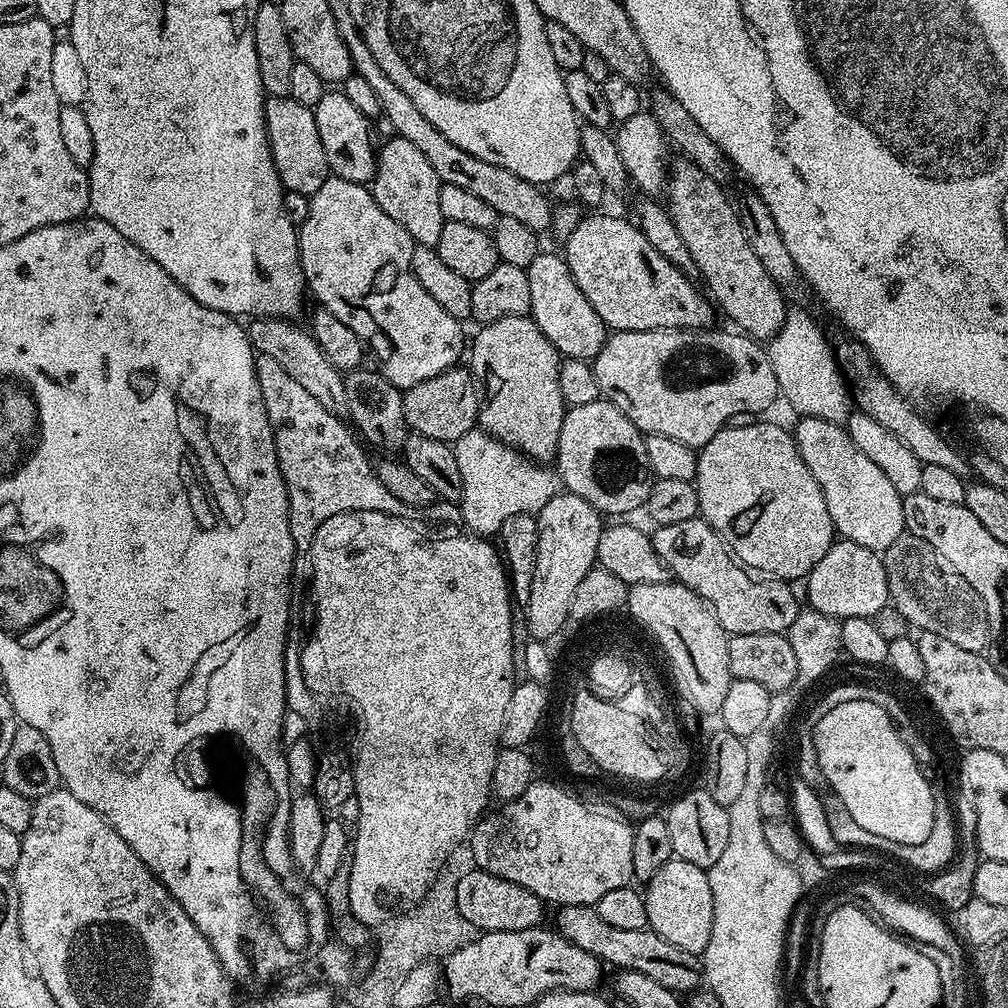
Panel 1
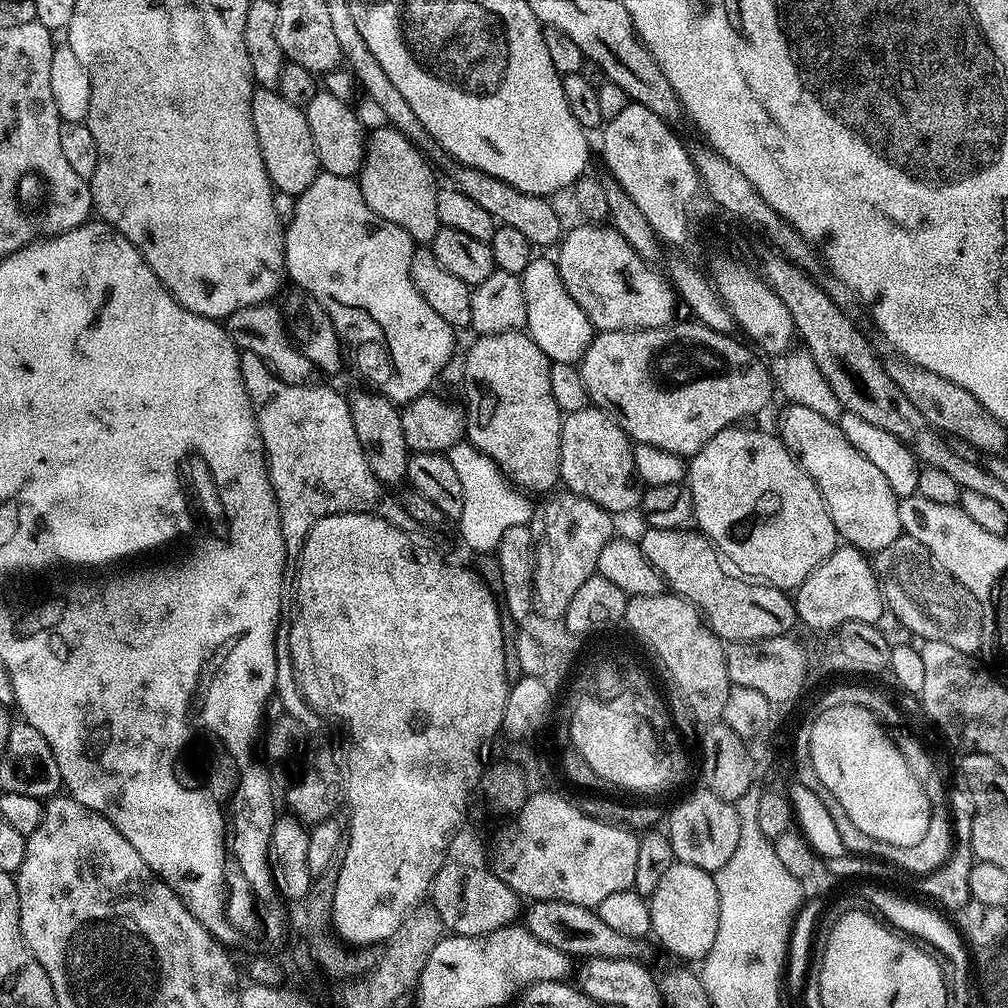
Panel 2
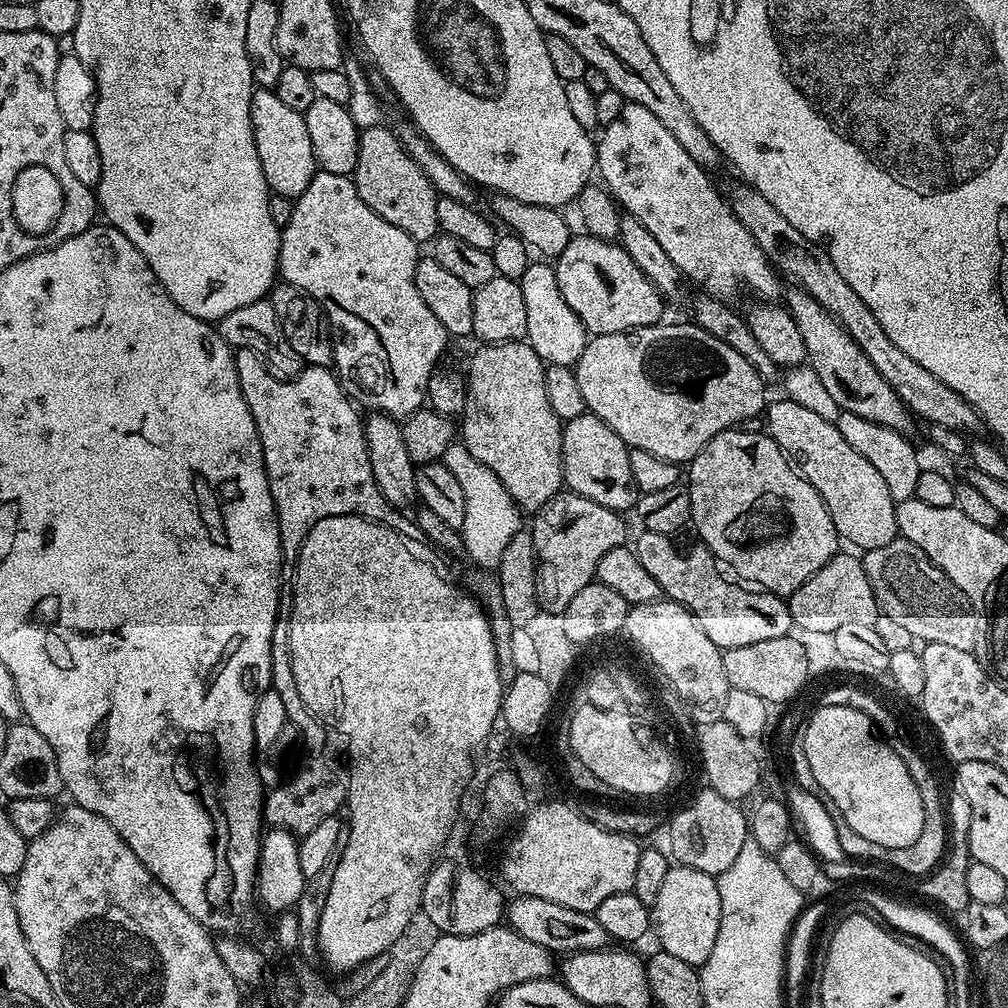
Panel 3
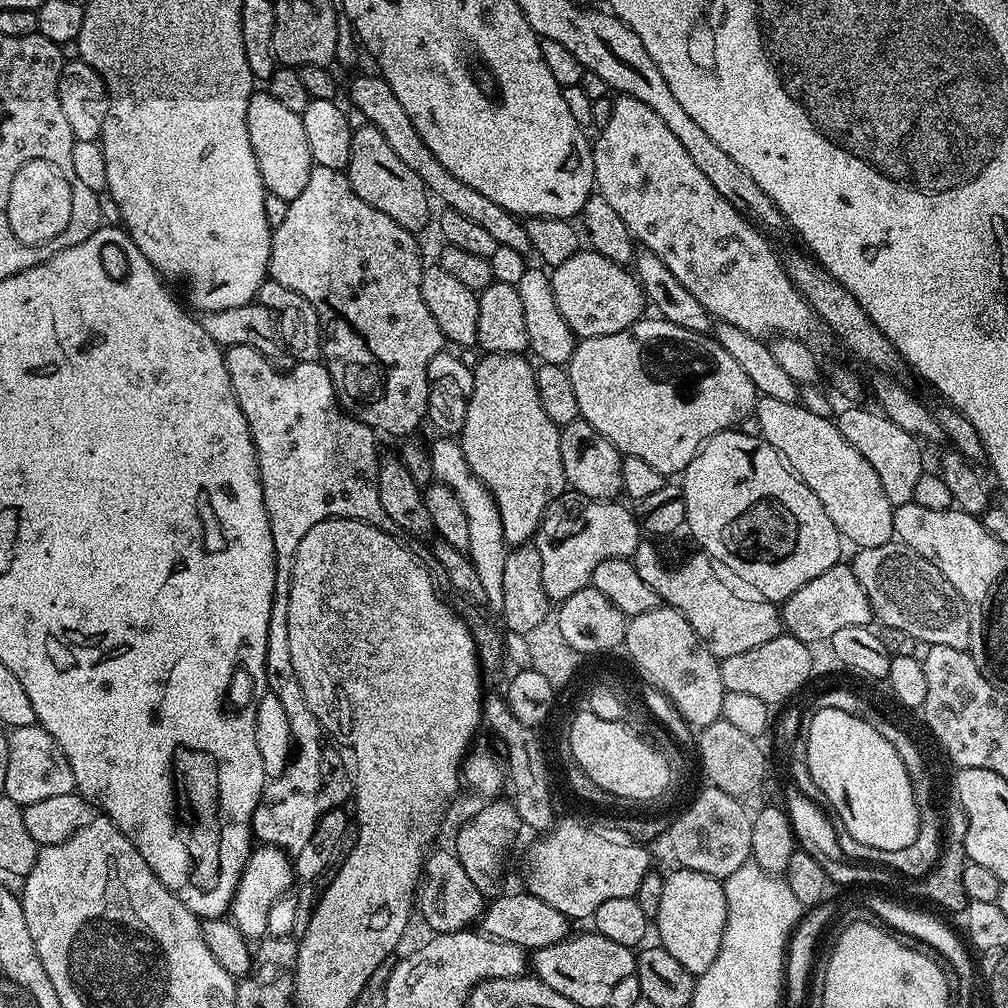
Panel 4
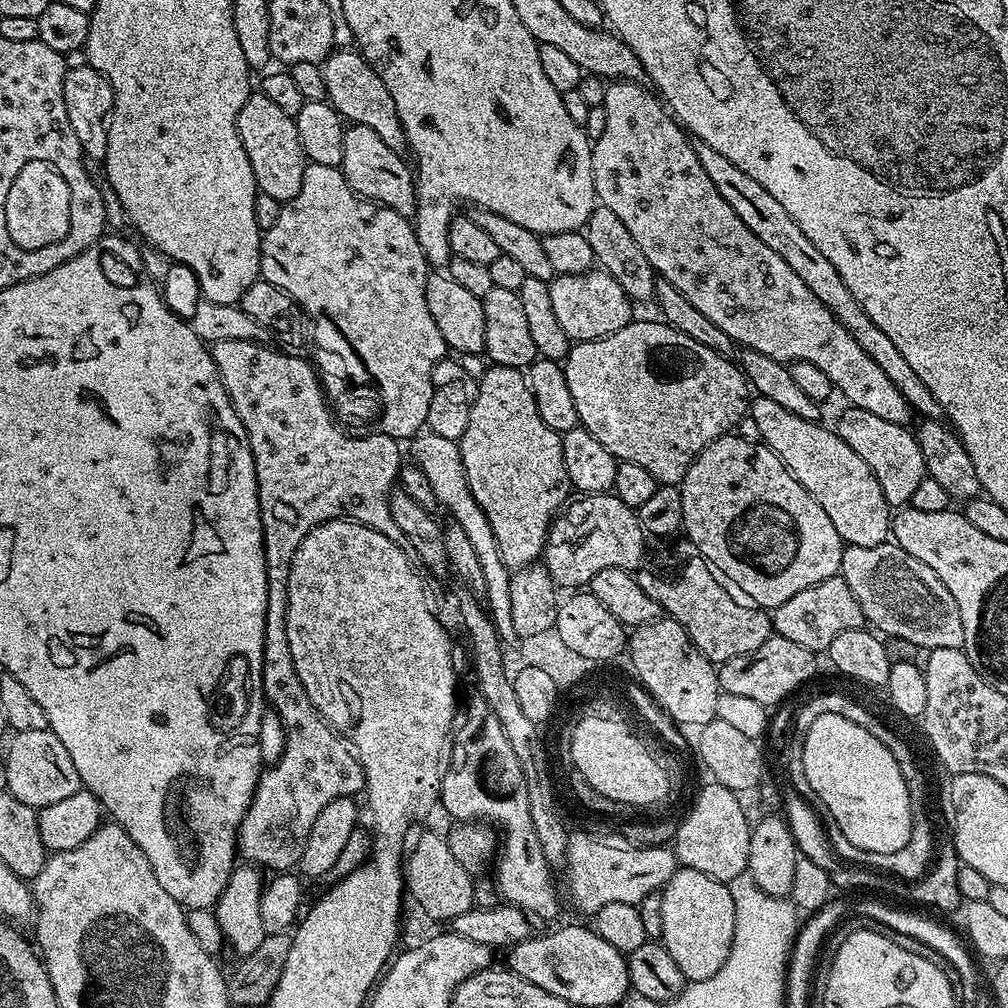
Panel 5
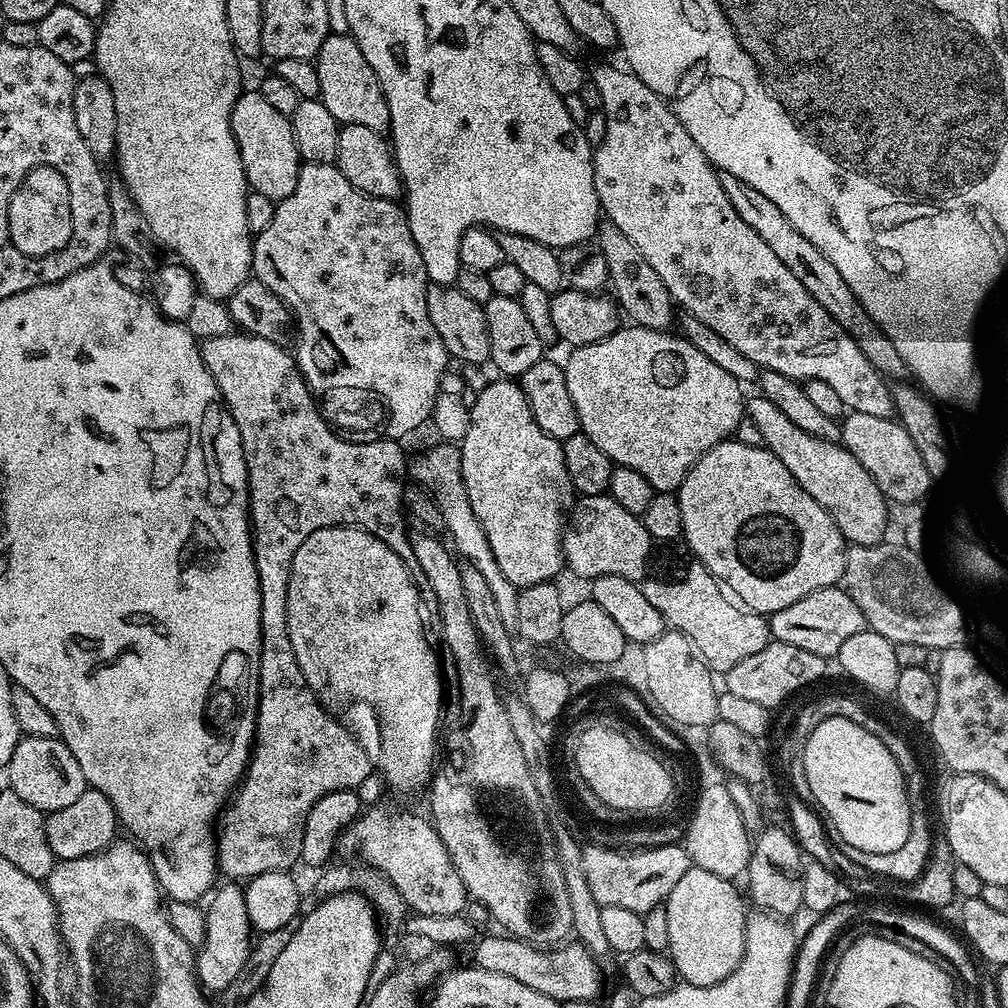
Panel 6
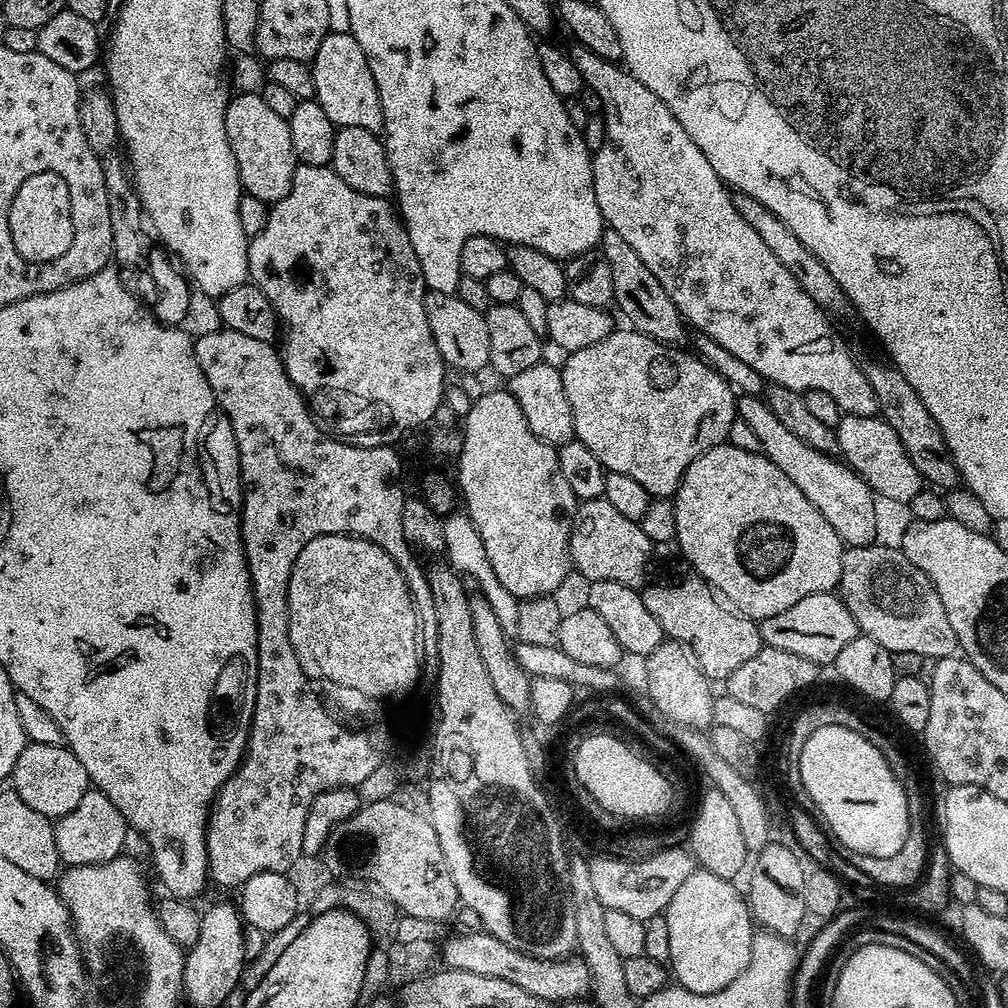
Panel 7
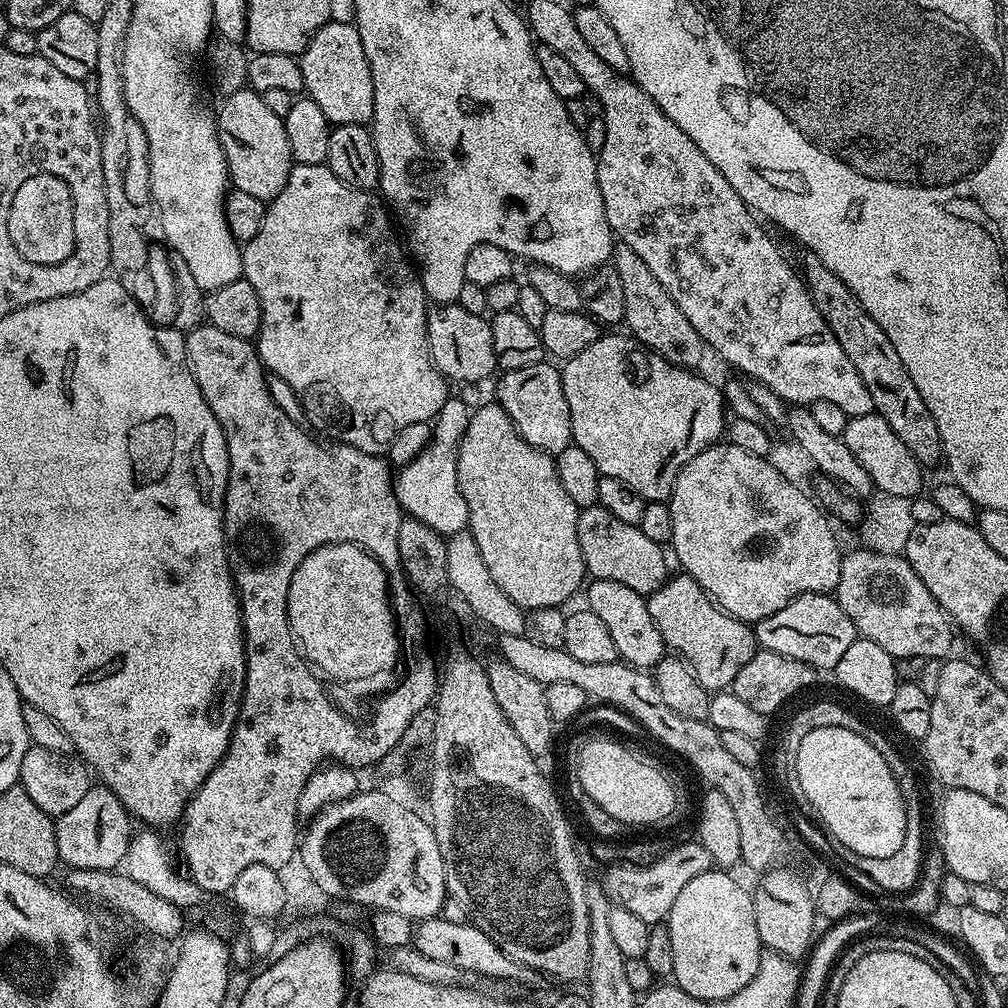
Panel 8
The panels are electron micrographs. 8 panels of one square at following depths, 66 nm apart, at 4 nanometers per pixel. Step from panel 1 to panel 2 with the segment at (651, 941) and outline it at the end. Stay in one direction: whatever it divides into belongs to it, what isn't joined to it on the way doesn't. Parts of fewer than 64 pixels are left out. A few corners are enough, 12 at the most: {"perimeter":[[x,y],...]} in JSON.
{"perimeter":[[561,900],[526,908],[534,938],[573,958],[643,957],[644,940]]}

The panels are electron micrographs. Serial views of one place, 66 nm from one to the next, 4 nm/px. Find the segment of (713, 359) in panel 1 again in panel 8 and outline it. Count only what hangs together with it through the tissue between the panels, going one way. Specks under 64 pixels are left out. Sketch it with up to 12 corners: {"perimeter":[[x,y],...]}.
{"perimeter":[[602,334],[563,361],[572,438],[646,502],[725,435],[699,371]]}

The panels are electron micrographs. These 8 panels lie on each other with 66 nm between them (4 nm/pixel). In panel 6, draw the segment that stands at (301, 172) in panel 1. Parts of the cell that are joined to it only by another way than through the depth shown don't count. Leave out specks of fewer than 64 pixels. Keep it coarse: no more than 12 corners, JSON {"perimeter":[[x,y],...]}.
{"perimeter":[[244,90],[232,133],[249,189],[277,202],[302,163],[291,119]]}

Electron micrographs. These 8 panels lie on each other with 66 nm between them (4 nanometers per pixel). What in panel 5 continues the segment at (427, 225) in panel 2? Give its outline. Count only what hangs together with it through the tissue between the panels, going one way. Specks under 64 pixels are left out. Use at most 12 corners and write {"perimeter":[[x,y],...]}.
{"perimeter":[[370,126],[345,127],[339,169],[365,200],[412,218],[416,177]]}

